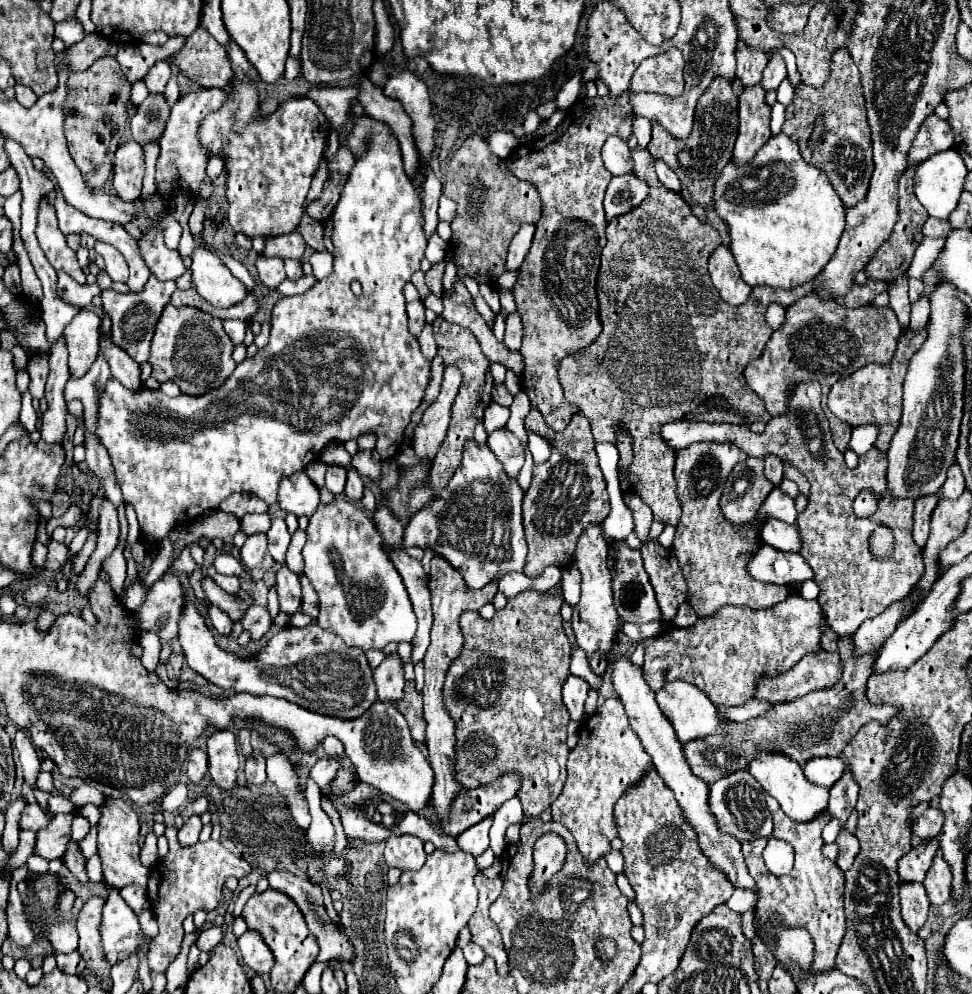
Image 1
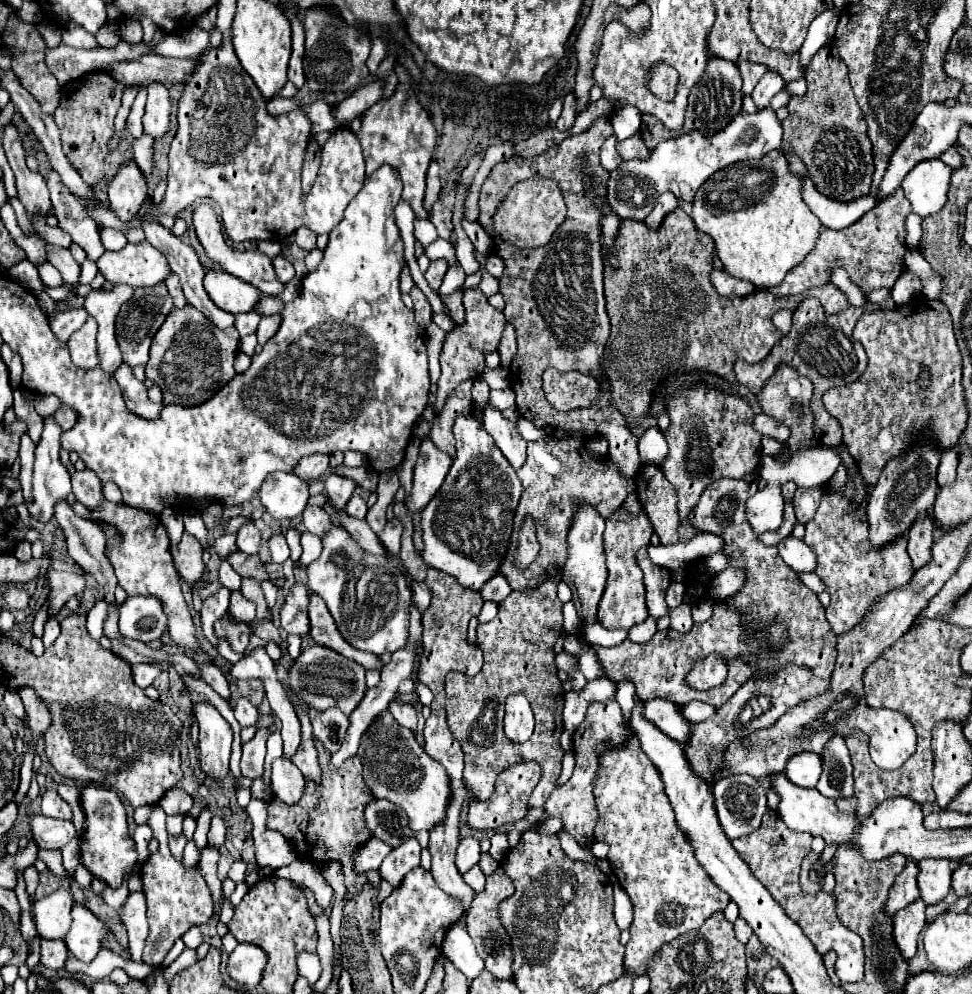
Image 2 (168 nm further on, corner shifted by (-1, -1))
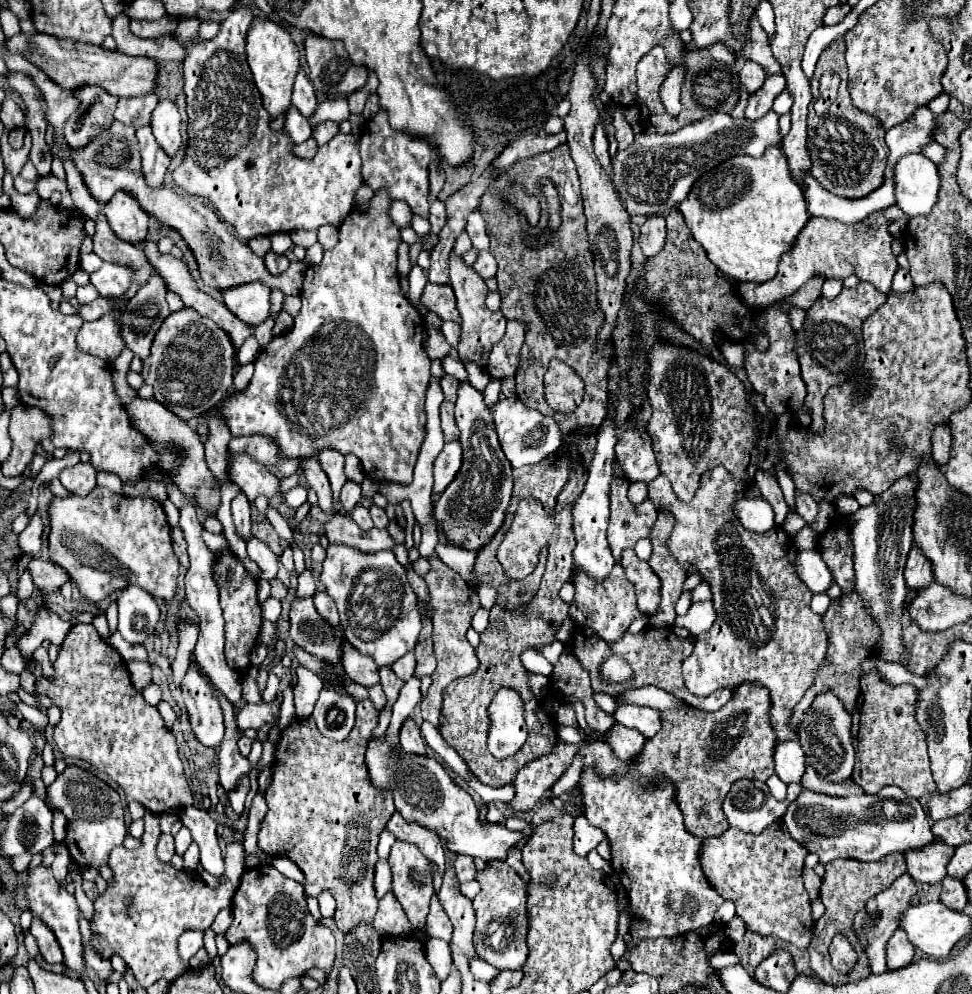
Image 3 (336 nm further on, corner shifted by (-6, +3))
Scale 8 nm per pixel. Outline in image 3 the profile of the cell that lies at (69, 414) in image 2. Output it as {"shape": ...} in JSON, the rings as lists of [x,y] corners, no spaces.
{"shape":[[[17,407],[11,413],[9,435],[13,441],[13,451],[3,465],[5,477],[17,477],[31,463],[37,443],[51,437],[51,419],[35,407]]]}

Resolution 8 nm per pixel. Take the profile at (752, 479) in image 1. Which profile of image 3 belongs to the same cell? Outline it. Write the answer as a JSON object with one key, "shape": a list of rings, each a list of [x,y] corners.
{"shape":[[[715,467],[703,473],[699,489],[691,503],[679,501],[671,491],[667,477],[659,475],[649,483],[649,501],[653,501],[657,511],[665,511],[675,519],[675,529],[667,537],[667,549],[673,553],[675,561],[691,573],[699,573],[701,581],[711,585],[713,607],[717,619],[713,627],[695,637],[693,653],[683,661],[683,679],[693,695],[707,697],[719,687],[737,687],[743,681],[759,681],[771,693],[771,725],[775,725],[777,741],[795,739],[795,729],[791,729],[791,713],[801,701],[803,693],[813,685],[819,665],[825,661],[827,637],[821,617],[811,611],[811,591],[799,581],[795,573],[795,543],[781,529],[775,527],[767,533],[751,533],[741,527],[741,523],[731,515],[729,507],[745,495],[745,483],[735,483],[727,469]]]}

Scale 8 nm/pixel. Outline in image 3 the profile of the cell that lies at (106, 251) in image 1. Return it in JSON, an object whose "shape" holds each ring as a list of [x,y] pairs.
{"shape":[[[103,263],[103,267],[95,273],[91,273],[91,283],[95,285],[95,289],[99,291],[101,297],[121,297],[129,283],[133,279],[133,271],[121,265],[111,265],[111,263]]]}

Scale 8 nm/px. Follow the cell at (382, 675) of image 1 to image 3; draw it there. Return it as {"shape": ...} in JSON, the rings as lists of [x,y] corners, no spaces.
{"shape":[[[407,719],[401,727],[401,733],[399,733],[399,739],[401,739],[401,747],[405,753],[411,753],[411,755],[425,755],[425,743],[423,743],[423,737],[421,737],[421,731],[419,727]]]}

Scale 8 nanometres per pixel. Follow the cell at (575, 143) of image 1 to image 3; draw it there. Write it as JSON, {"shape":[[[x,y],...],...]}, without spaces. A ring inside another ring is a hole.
{"shape":[[[567,143],[555,147],[549,153],[541,153],[535,157],[523,159],[523,161],[515,163],[511,169],[507,169],[503,173],[503,177],[499,177],[495,181],[495,185],[491,189],[487,189],[487,193],[481,197],[479,211],[487,223],[487,235],[491,239],[489,253],[495,257],[495,261],[499,265],[495,279],[497,279],[499,295],[501,295],[501,313],[505,315],[505,319],[523,321],[527,327],[527,337],[525,337],[525,345],[521,349],[521,361],[519,361],[519,369],[515,375],[517,397],[521,399],[521,403],[525,407],[539,409],[541,413],[555,417],[563,435],[571,435],[579,427],[601,425],[601,421],[607,415],[607,411],[605,411],[605,405],[609,399],[607,397],[607,369],[609,369],[613,349],[611,349],[609,341],[601,351],[595,349],[595,333],[597,333],[599,325],[603,325],[603,313],[601,313],[599,303],[597,303],[597,283],[595,283],[595,271],[593,271],[593,255],[591,255],[591,247],[589,247],[587,233],[585,233],[585,215],[583,215],[583,199],[581,199],[581,189],[579,189],[579,175],[577,175],[573,159],[569,155]],[[541,179],[551,179],[551,183],[555,185],[555,189],[559,193],[561,225],[559,225],[559,229],[553,231],[553,235],[547,239],[547,243],[543,247],[527,247],[525,235],[523,235],[523,231],[527,231],[527,229],[523,227],[521,217],[515,211],[507,209],[503,205],[503,201],[499,201],[499,189],[503,189],[503,185],[509,185],[511,181],[519,181],[527,189],[527,193],[535,191],[541,197],[541,193],[539,193],[539,181]],[[551,359],[561,359],[563,363],[567,363],[571,369],[575,369],[575,373],[579,373],[579,377],[585,383],[583,401],[571,413],[549,411],[549,405],[547,405],[547,399],[543,393],[543,375],[545,375]]]}

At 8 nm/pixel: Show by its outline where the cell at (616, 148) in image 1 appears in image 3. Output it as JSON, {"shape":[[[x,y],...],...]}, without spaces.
{"shape":[[[601,123],[595,125],[595,131],[593,131],[593,151],[595,151],[595,157],[599,159],[599,163],[603,165],[605,171],[609,171],[609,143],[607,143],[607,137],[605,137],[605,129]]]}

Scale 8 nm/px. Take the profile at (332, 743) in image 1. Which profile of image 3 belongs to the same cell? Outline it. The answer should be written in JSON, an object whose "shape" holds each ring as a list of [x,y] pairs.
{"shape":[[[325,685],[315,703],[313,717],[325,737],[343,741],[355,725],[355,699]]]}

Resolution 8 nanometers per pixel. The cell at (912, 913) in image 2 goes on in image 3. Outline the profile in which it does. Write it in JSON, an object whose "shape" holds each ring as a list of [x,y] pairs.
{"shape":[[[895,931],[893,937],[887,941],[887,969],[901,969],[913,963],[913,947],[907,941],[903,931]]]}

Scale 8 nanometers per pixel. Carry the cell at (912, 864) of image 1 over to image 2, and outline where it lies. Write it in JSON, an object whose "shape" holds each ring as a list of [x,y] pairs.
{"shape":[[[908,861],[904,871],[896,877],[896,881],[894,881],[892,889],[890,889],[890,895],[888,895],[886,911],[890,915],[894,915],[898,909],[906,907],[910,901],[916,901],[920,897],[916,875],[918,875],[918,863],[916,861]]]}

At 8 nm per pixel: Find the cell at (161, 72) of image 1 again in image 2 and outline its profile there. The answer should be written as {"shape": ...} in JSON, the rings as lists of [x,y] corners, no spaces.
{"shape":[[[154,83],[148,87],[148,103],[142,119],[144,133],[152,135],[154,139],[162,137],[168,129],[168,117],[170,117],[168,87],[162,83]]]}

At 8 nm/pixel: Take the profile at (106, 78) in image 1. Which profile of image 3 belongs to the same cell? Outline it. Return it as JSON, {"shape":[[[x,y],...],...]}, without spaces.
{"shape":[[[81,87],[79,95],[81,105],[63,129],[65,141],[75,149],[87,145],[93,137],[107,129],[113,123],[113,111],[117,107],[117,97],[109,95],[101,87]]]}

